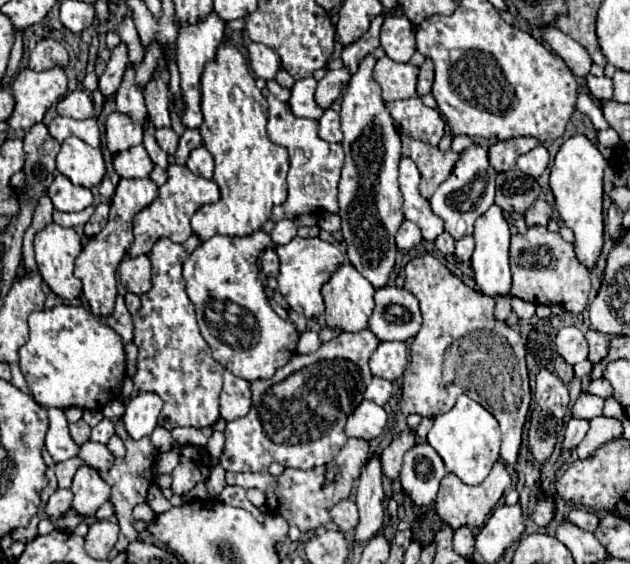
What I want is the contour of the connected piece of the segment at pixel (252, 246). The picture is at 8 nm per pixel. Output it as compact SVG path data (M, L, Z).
M264 231L246 237L214 235L194 249L184 261L182 271L188 297L196 307L200 333L212 349L212 357L246 381L274 377L296 355L300 339L296 325L290 319L278 317L268 305L256 263L266 245L272 245L272 239Z

